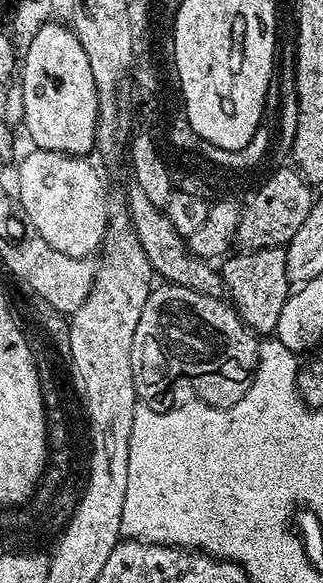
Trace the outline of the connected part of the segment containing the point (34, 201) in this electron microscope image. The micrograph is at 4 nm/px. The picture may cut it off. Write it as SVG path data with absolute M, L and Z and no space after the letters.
M31 149L31 154L23 162L17 163L20 174L20 196L17 205L27 222L32 223L36 232L52 244L56 252L73 258L90 258L101 247L105 238L106 226L110 222L111 205L106 204L106 186L98 175L98 170L85 157L61 154L52 150Z

